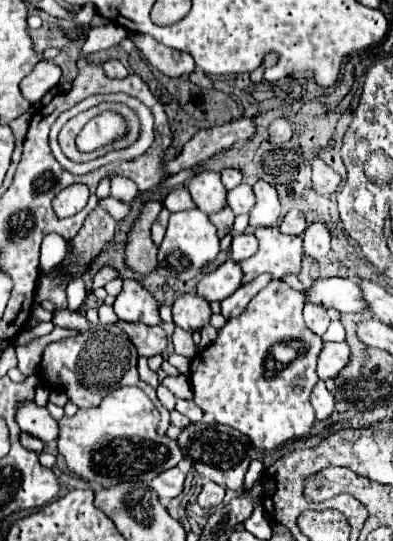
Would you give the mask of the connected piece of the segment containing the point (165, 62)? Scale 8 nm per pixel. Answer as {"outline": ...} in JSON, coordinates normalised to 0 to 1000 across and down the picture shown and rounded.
{"outline":[[[338,59],[333,74],[359,92],[377,118],[430,144],[455,144],[455,140],[486,137],[496,129],[496,115],[476,96],[435,92],[379,63]]]}

